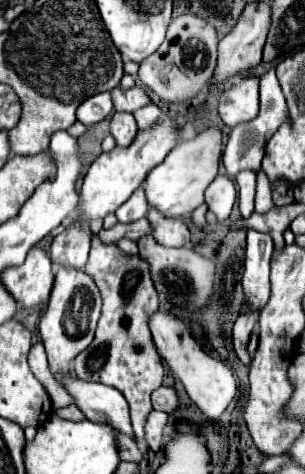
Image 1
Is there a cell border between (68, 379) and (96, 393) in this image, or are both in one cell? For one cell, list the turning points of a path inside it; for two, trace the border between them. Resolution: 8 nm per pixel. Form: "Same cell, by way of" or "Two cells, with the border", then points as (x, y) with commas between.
Same cell, by way of (82, 391)

